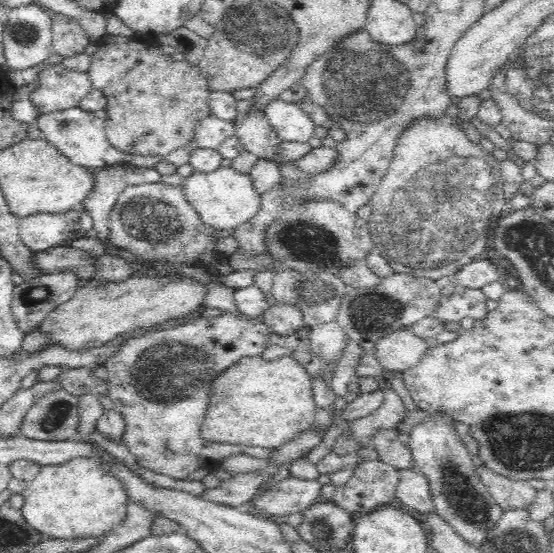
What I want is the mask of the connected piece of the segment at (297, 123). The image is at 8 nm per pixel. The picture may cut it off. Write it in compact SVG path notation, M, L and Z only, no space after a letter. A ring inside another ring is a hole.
M279 97L270 99L263 111L276 132L276 138L282 142L307 142L313 135L316 126L313 119L296 102L287 103Z

